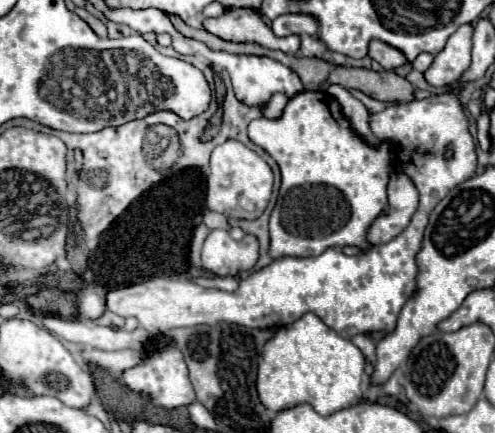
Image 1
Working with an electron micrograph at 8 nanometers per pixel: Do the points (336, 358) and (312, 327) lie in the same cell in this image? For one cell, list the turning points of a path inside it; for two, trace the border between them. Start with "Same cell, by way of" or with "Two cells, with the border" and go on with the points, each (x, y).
Same cell, by way of (320, 346), (312, 328)

